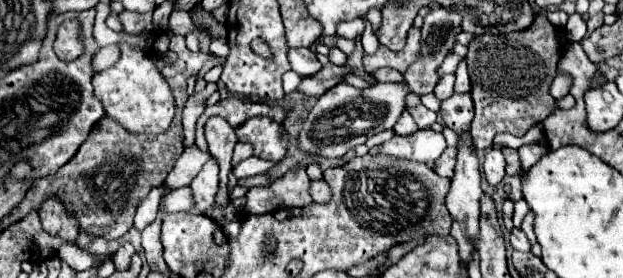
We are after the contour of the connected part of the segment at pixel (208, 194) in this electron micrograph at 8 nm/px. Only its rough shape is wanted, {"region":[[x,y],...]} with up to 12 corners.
{"region":[[211,160],[191,184],[195,206],[203,214],[219,186],[219,166]]}

